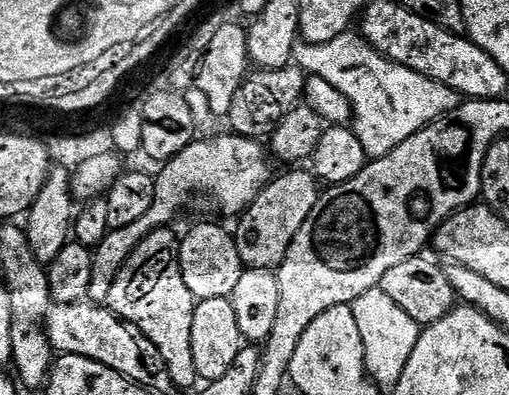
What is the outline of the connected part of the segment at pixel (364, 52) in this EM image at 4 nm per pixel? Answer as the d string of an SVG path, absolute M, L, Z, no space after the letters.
M358 32L341 34L324 44L303 41L294 47L293 61L299 62L307 70L305 72L307 75L328 80L328 84L332 84L332 88L340 88L340 92L344 92L344 96L348 96L348 100L354 108L352 129L367 155L370 156L381 156L392 152L405 138L412 137L419 130L418 105L430 106L434 116L449 115L460 105L459 95L455 94L453 90L448 89L444 84L434 82L428 76L420 76L420 72L412 72L412 68L404 68L388 58L383 58L381 52L372 49Z

